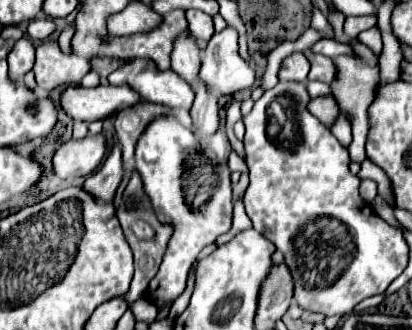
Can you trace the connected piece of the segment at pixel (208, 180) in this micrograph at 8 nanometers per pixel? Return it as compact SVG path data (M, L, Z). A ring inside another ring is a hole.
M159 115L159 117L155 117L147 127L145 127L145 131L141 133L141 137L139 137L139 141L137 141L137 145L135 145L135 161L137 161L137 171L139 171L139 175L141 175L141 179L143 179L143 185L145 185L145 193L151 197L151 203L153 203L153 209L155 209L155 215L159 217L159 221L161 223L171 223L173 227L175 227L175 231L173 231L173 235L171 235L171 239L169 239L169 243L167 243L167 251L165 251L165 255L163 255L163 263L161 263L161 267L159 267L159 273L155 275L155 279L149 283L149 287L147 287L147 297L161 309L167 301L175 301L183 291L185 291L185 281L187 281L187 273L189 273L189 269L191 269L191 265L193 265L193 261L195 261L195 257L199 255L199 251L205 247L205 245L209 245L209 243L215 243L215 239L219 237L219 235L223 235L223 233L227 233L229 229L231 229L231 213L233 213L233 207L231 207L231 181L229 181L229 171L227 171L227 165L213 165L205 155L197 155L197 159L193 159L193 163L191 163L191 155L193 153L197 153L197 139L193 137L193 133L191 133L191 129L189 127L185 127L175 115ZM185 171L189 171L187 175L185 175ZM181 175L185 175L185 181L183 181L183 191L185 191L185 199L181 199ZM197 195L201 195L199 199L205 199L205 201L199 201L197 199ZM187 203L191 203L193 207L201 207L203 203L205 203L205 207L201 207L201 211L192 211L191 206Z

